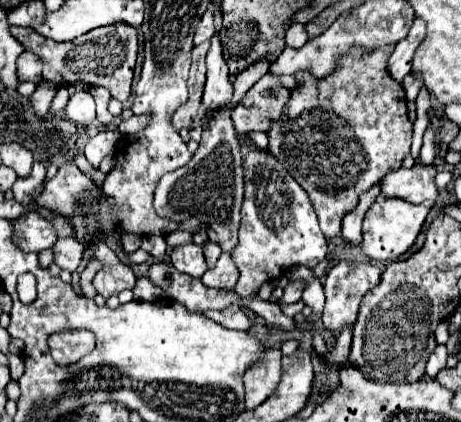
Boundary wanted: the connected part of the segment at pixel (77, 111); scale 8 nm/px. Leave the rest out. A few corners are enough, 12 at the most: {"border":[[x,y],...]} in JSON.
{"border":[[89,91],[75,93],[65,107],[67,119],[91,123],[95,99]]}

